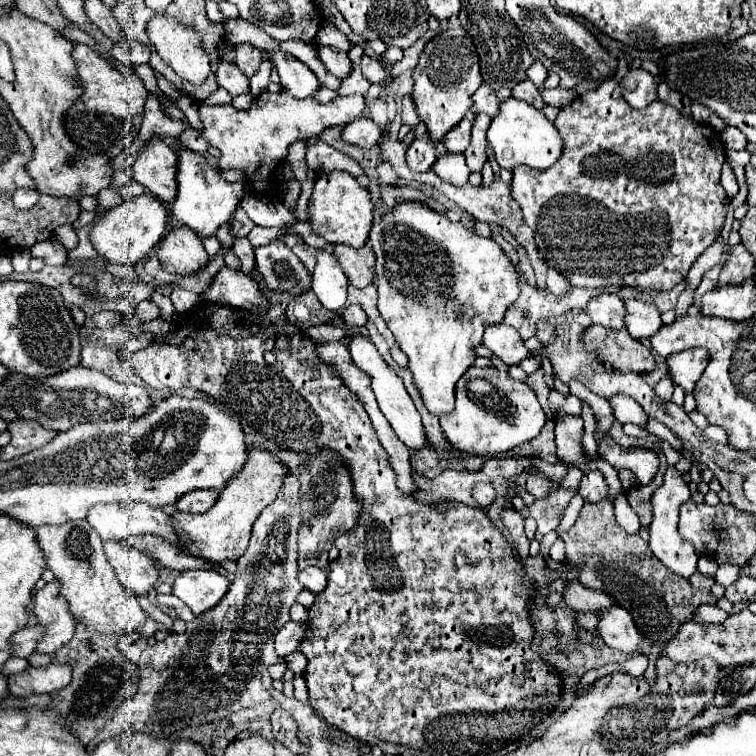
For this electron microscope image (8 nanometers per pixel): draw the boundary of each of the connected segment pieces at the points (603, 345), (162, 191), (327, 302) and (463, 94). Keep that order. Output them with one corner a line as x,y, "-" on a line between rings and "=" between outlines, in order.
590,326
584,332
584,342
590,352
598,356
602,364
624,372
648,374
656,368
652,352
626,330
608,330
602,326
=
160,136
150,138
150,146
134,162
134,180
164,202
172,202
178,192
178,154
=
326,250
316,252
316,268
312,272
312,290
320,298
322,306
330,311
337,311
346,304
348,278
334,258
=
458,26
442,30
438,36
434,36
426,44
412,78
414,78
412,100
416,112
420,120
426,124
428,134
434,138
434,142
440,142
442,134
454,128
472,108
472,94
482,84
480,58
470,34
462,26

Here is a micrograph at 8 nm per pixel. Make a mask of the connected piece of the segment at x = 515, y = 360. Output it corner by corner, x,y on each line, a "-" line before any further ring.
506,324
488,326
484,334
484,346
488,346
498,358
502,358
510,366
518,366
522,360
534,356
534,352
524,346
520,334

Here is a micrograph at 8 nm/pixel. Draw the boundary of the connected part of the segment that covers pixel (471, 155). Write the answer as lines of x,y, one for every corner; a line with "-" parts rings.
476,114
474,116
474,124
472,124
472,140
470,146
466,148
464,156
466,156
466,164
470,170
480,172
484,162
486,162
486,130
490,126
492,118
488,114

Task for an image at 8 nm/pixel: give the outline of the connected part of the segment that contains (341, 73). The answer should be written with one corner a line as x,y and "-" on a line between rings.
318,46
318,54
320,54
326,70
330,70
330,74
334,74
336,78
342,80
352,72
352,62
346,52
336,50
336,48
328,48
328,46

